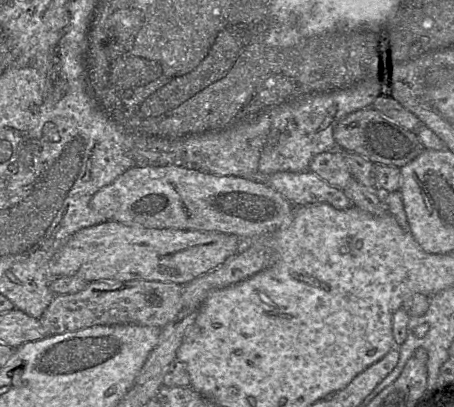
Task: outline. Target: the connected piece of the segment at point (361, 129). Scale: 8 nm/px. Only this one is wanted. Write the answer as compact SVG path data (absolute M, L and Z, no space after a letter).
M371 107L355 111L344 117L334 128L333 137L337 149L359 154L373 164L395 166L399 169L413 161L425 150L416 132L406 130L385 119Z

